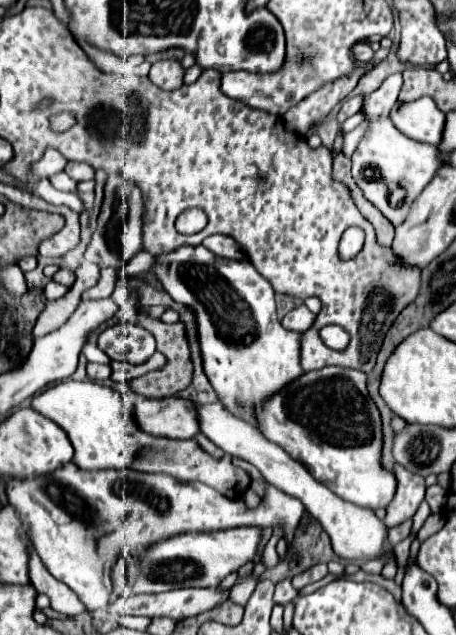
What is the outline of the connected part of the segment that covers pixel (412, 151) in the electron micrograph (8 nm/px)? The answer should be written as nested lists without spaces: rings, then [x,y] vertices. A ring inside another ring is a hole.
[[[394,73],[390,75],[374,93],[364,95],[362,101],[362,113],[364,121],[368,121],[368,129],[362,135],[360,143],[352,153],[352,177],[362,189],[364,197],[392,223],[398,225],[406,217],[406,211],[410,211],[410,203],[422,193],[426,183],[434,177],[438,169],[438,149],[434,145],[426,145],[420,141],[412,141],[406,135],[402,135],[394,123],[390,121],[390,109],[394,107],[398,93],[402,87],[402,75]],[[390,187],[402,187],[406,191],[403,204],[393,207],[388,201]]]

